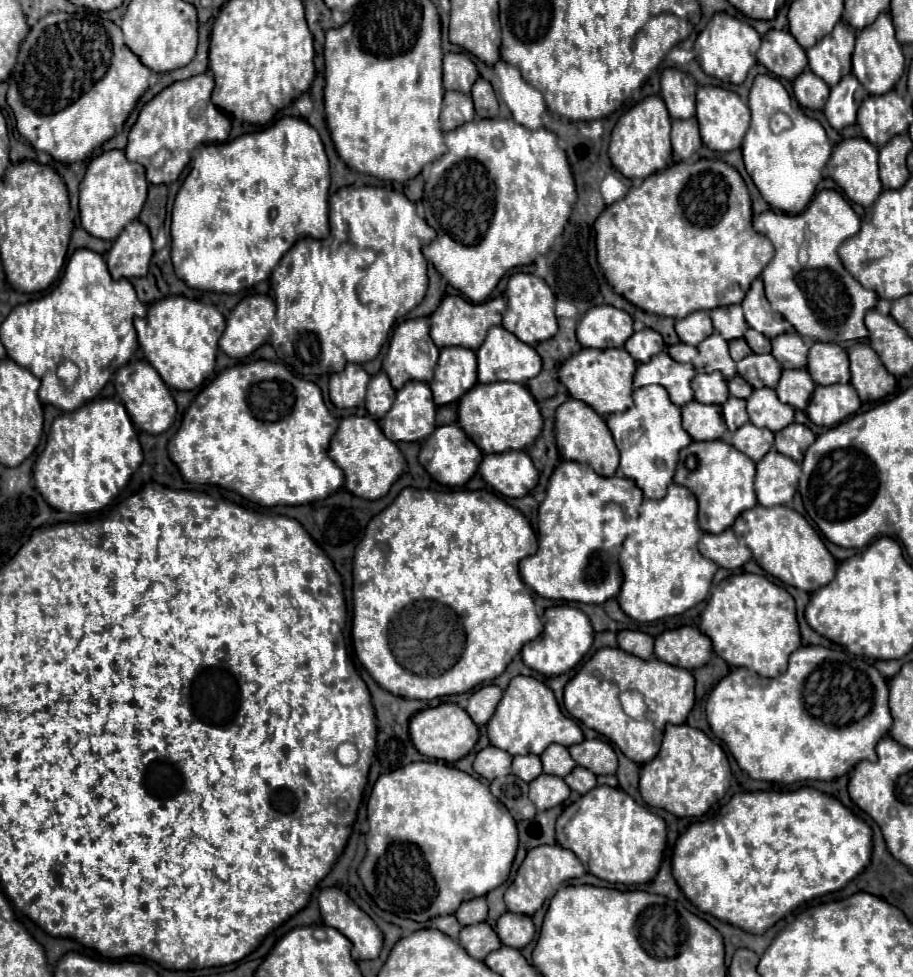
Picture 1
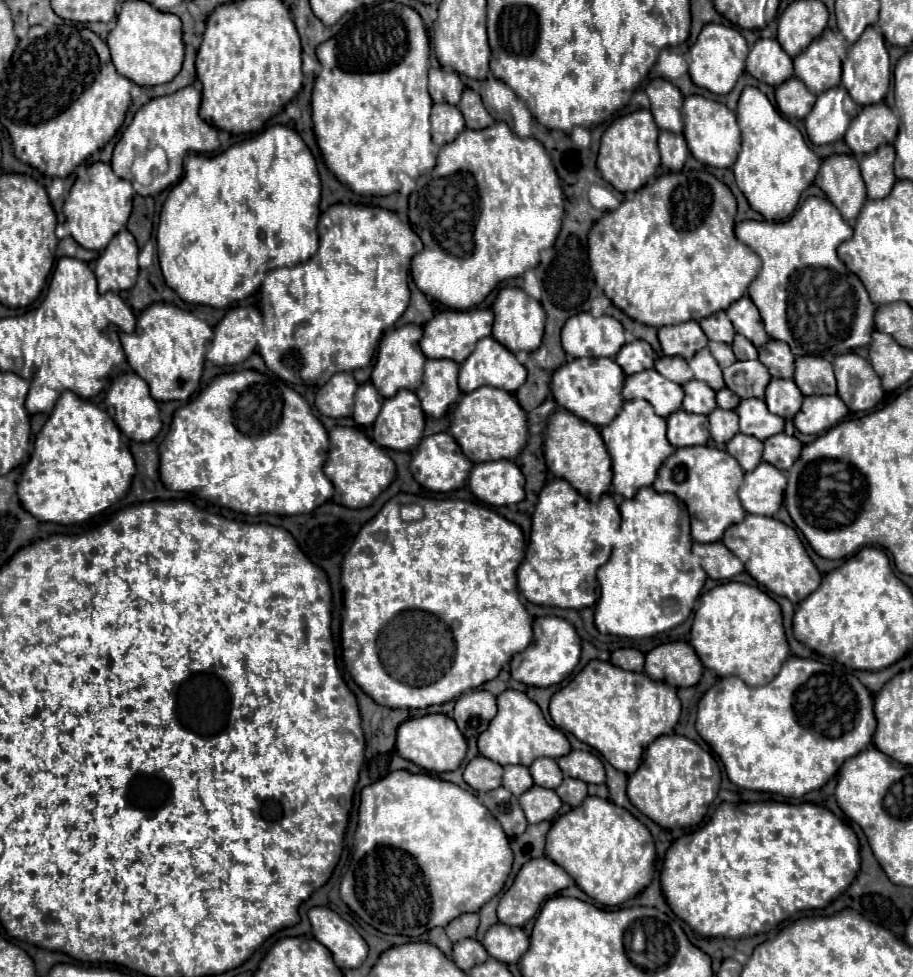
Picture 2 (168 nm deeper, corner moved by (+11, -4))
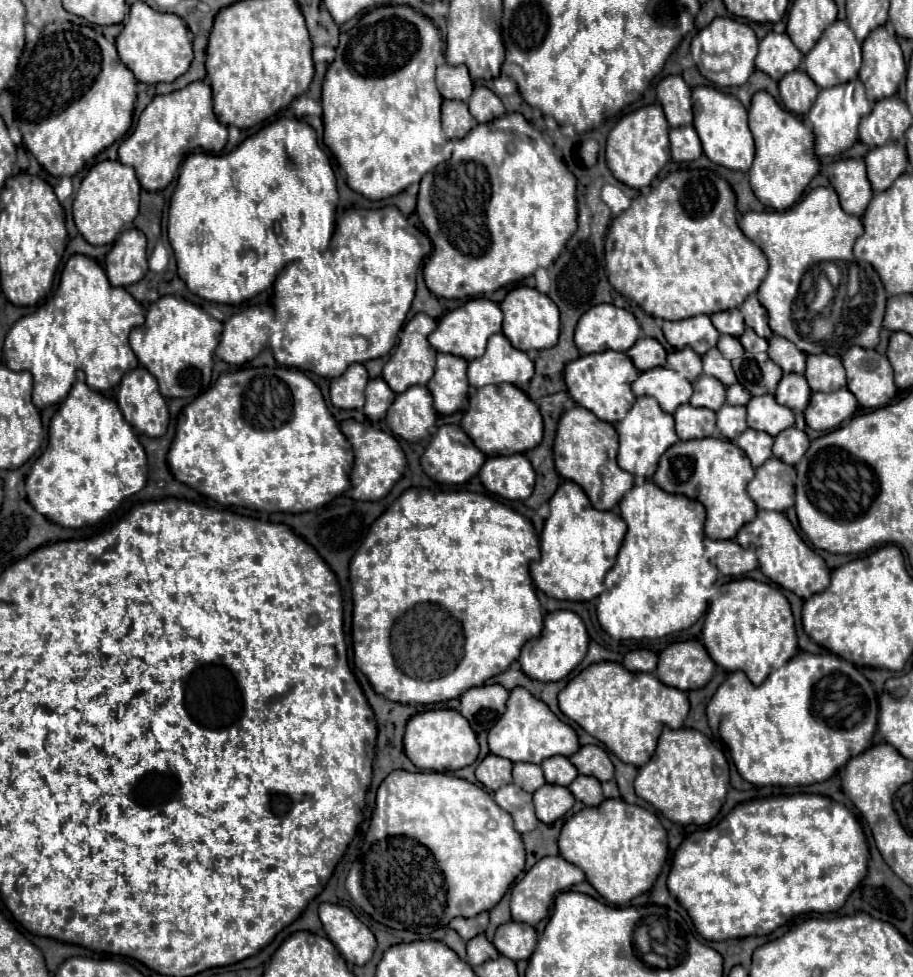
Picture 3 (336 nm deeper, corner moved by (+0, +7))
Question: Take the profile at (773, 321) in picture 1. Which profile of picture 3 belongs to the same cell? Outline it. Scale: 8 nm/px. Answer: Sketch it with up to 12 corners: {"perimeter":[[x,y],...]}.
{"perimeter":[[747,297],[739,309],[745,325],[763,339],[773,337],[767,309]]}

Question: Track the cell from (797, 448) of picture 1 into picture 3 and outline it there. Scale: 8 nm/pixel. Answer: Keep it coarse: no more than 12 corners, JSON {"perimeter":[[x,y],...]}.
{"perimeter":[[797,427],[774,437],[773,455],[789,465],[809,449]]}

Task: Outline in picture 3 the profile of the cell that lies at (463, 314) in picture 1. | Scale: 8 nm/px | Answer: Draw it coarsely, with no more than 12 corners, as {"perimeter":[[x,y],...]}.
{"perimeter":[[471,299],[439,319],[429,341],[471,361],[501,333],[503,313]]}

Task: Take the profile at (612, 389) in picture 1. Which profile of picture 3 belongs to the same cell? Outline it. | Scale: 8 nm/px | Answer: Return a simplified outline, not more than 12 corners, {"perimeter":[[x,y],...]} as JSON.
{"perimeter":[[619,351],[565,365],[577,405],[621,421],[635,403],[633,361]]}

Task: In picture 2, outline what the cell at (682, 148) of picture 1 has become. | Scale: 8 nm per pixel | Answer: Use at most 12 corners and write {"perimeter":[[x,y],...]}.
{"perimeter":[[660,132],[662,166],[682,170],[688,158],[684,136]]}

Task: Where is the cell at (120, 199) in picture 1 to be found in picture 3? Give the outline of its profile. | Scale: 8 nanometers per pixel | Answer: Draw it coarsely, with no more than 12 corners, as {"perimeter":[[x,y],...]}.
{"perimeter":[[121,161],[81,181],[73,217],[91,245],[107,245],[139,213],[141,185]]}

